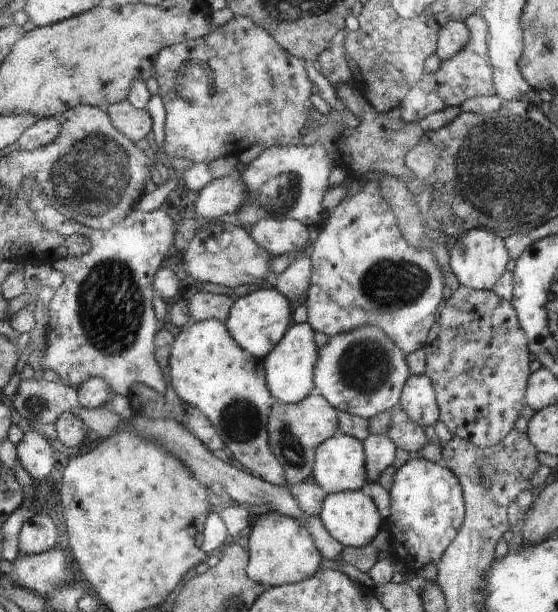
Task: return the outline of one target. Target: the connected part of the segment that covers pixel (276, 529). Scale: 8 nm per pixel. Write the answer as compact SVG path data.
M272 510L254 516L250 526L248 575L266 588L304 581L320 568L321 551L308 529L296 519Z

